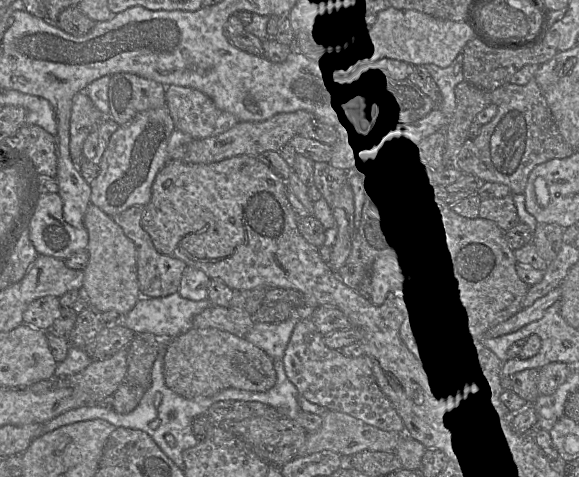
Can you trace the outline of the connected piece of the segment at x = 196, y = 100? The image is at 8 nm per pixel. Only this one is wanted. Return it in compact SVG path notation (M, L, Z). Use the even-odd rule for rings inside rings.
M170 85L166 88L166 104L175 130L197 139L221 134L234 127L239 120L220 110L205 93L191 87Z

